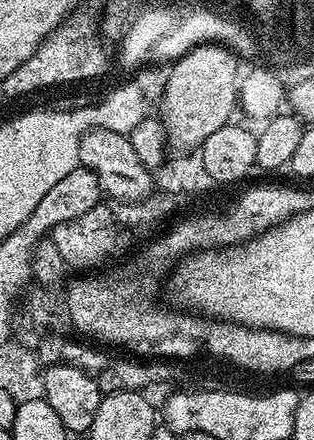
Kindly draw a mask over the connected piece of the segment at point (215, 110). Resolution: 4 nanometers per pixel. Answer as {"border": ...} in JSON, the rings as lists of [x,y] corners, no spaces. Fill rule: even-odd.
{"border":[[[203,44],[195,46],[190,53],[173,62],[169,70],[169,78],[165,81],[165,94],[161,97],[161,113],[159,120],[168,137],[168,148],[178,154],[189,155],[200,150],[201,145],[219,127],[230,124],[234,120],[233,108],[239,105],[239,76],[237,72],[243,68],[242,62],[231,49],[219,44]]]}

